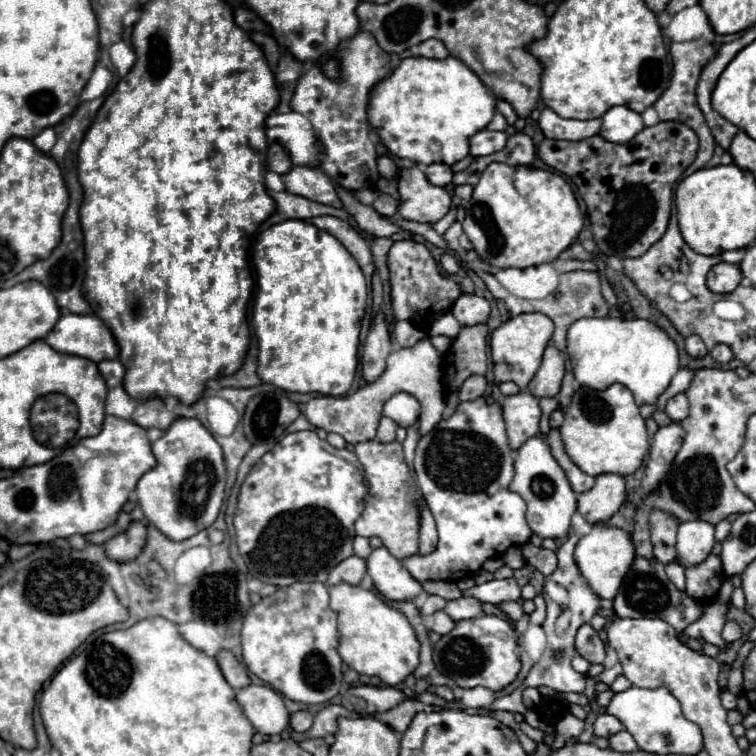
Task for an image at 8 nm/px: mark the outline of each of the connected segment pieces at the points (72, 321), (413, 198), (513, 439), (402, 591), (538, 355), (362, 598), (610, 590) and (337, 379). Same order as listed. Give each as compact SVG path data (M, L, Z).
M66 314L44 338L56 352L82 356L94 362L102 362L118 356L108 326L94 314Z
M406 168L398 172L400 206L398 216L414 222L434 224L452 206L452 196L446 188L428 182L426 174L418 168Z
M518 392L514 396L506 396L502 402L502 414L508 432L508 444L512 446L512 450L516 450L528 438L538 434L540 406L530 392Z
M384 546L372 550L366 558L368 574L374 580L378 592L388 600L414 600L422 586L410 576L398 558L394 558Z
M538 312L520 314L516 318L502 322L490 336L490 354L494 362L496 382L500 384L512 380L520 386L520 390L526 390L542 362L542 354L552 338L552 332L554 332L554 322L546 314L538 314Z
M340 582L336 586L328 586L328 592L330 608L338 614L338 652L342 660L358 674L378 676L388 686L398 686L404 682L406 676L416 670L420 650L416 632L408 618L400 610L388 606L378 592L362 586Z
M594 524L592 530L580 538L580 542L574 550L574 558L576 558L580 574L588 580L590 588L600 598L614 598L620 584L622 584L622 578L626 576L632 560L636 558L636 552L634 552L634 544L630 540L630 534L626 534L620 528Z
M286 220L264 230L254 246L258 292L252 308L252 326L258 338L258 376L288 392L316 392L344 396L358 366L360 322L366 312L368 286L350 252L328 232L306 220Z

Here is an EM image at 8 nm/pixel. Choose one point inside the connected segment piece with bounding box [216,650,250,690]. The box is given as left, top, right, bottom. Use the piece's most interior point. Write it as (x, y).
(235, 672)

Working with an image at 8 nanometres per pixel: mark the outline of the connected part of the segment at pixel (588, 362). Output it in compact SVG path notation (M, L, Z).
M582 318L568 330L566 354L572 362L572 374L580 386L590 390L606 390L620 382L632 394L638 406L654 404L670 386L672 376L680 368L678 348L674 340L658 328L658 324L642 318Z

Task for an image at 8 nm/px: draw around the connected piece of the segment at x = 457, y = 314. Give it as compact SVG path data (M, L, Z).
M462 294L454 304L452 304L452 314L462 326L474 326L486 322L490 314L490 304L486 298L476 296L476 294Z

